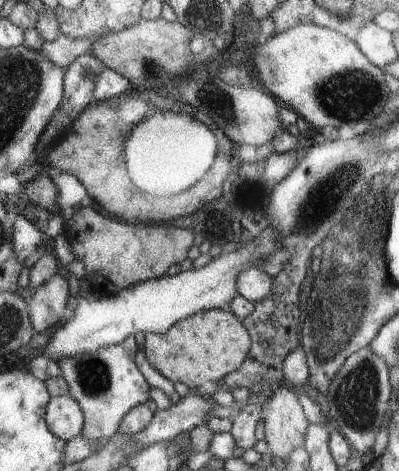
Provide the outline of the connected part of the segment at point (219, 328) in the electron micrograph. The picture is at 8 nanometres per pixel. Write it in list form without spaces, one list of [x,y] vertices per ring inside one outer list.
[[[225,308],[197,312],[175,322],[166,332],[143,334],[139,342],[147,363],[161,377],[183,383],[189,390],[205,389],[239,368],[250,348],[246,329]]]

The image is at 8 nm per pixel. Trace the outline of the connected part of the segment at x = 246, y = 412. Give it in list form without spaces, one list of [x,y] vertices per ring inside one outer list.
[[[245,404],[237,415],[232,418],[232,424],[228,433],[233,438],[238,451],[245,448],[252,448],[256,439],[254,431],[257,422],[261,420],[260,406]]]

